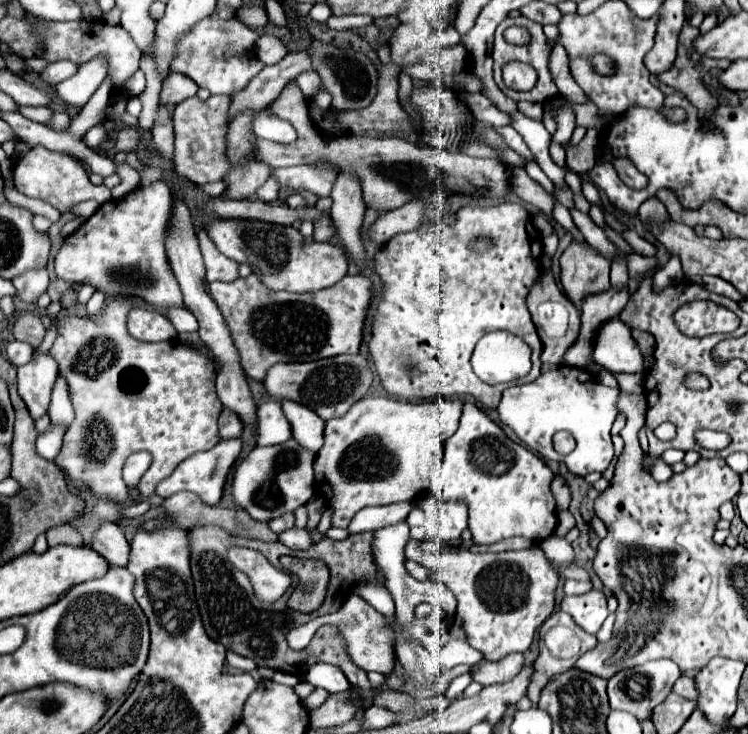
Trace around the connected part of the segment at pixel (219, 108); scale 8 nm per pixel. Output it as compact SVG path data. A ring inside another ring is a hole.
M217 95L201 101L199 97L189 97L181 101L173 111L173 129L175 129L175 151L173 163L177 175L183 175L191 183L211 183L223 179L229 169L225 159L225 133L227 121L225 113L229 107L229 97Z

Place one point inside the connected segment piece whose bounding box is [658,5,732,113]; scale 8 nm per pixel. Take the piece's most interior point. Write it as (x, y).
(685, 75)

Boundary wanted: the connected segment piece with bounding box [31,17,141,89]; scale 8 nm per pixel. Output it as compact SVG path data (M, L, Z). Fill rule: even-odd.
M31 17L31 19L41 25L41 35L43 35L43 41L45 41L45 59L47 61L69 59L69 61L77 61L81 65L81 63L89 61L91 57L103 53L109 61L109 75L113 79L115 89L119 89L139 69L141 49L135 45L129 31L125 31L121 25L107 25L105 21L88 22L84 19L61 23L47 23L47 21L35 19L35 17Z

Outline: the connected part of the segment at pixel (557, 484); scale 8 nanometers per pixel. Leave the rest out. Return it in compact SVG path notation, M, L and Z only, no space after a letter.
M557 473L551 481L551 491L553 491L555 501L557 501L557 511L565 511L571 503L571 489L569 489L567 479Z

